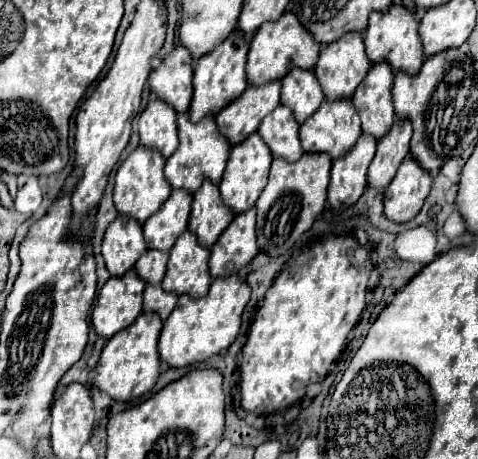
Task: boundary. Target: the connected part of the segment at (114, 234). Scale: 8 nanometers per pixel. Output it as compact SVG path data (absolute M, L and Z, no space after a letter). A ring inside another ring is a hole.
M119 216L105 232L101 254L105 258L105 266L111 276L123 276L129 272L137 258L145 254L147 246L143 240L141 226L133 218Z

